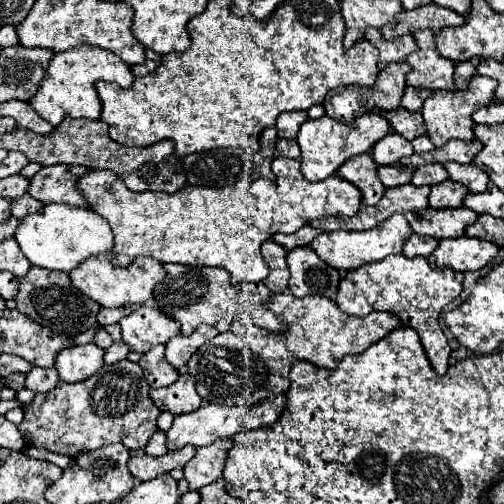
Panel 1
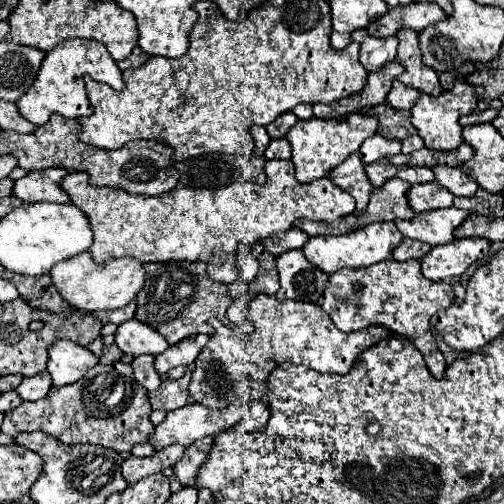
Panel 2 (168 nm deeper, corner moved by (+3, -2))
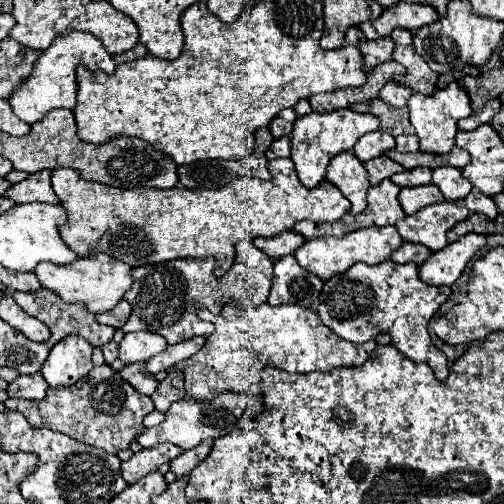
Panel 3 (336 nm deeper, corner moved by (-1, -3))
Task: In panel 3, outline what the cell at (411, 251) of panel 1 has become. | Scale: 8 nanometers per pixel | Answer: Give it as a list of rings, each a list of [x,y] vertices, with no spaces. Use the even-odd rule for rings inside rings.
[[[403,242],[401,248],[391,254],[391,260],[397,264],[407,264],[407,262],[415,262],[415,264],[423,264],[427,260],[427,256],[431,254],[431,250],[423,244],[411,244],[411,242]]]

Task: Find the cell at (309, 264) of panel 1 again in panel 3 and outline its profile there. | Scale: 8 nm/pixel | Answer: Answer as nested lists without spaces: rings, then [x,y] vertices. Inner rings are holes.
[[[283,256],[275,262],[275,278],[269,294],[269,304],[299,304],[317,308],[323,280],[299,266],[295,256]]]

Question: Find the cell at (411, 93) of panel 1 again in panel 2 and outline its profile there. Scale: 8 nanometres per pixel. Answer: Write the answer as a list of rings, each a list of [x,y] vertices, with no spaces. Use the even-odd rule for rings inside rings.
[[[395,81],[389,95],[387,95],[387,103],[395,109],[411,109],[413,103],[419,99],[419,91],[415,91],[413,87],[403,85],[401,81]]]

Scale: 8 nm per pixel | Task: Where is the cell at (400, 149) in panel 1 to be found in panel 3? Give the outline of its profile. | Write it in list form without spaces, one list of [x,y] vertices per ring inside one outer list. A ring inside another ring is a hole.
[[[371,132],[367,136],[363,136],[363,140],[359,140],[353,148],[353,154],[361,160],[361,162],[367,162],[367,160],[373,160],[389,150],[395,148],[395,138],[387,132]]]

